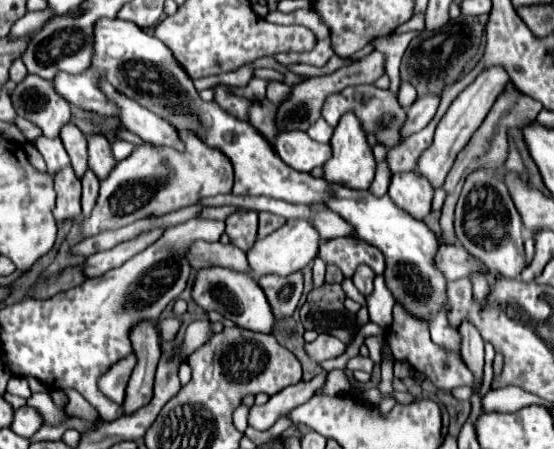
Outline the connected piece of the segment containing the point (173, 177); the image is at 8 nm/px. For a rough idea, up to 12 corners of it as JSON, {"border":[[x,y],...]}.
{"border":[[181,132],[115,164],[81,238],[227,194],[233,166]]}

